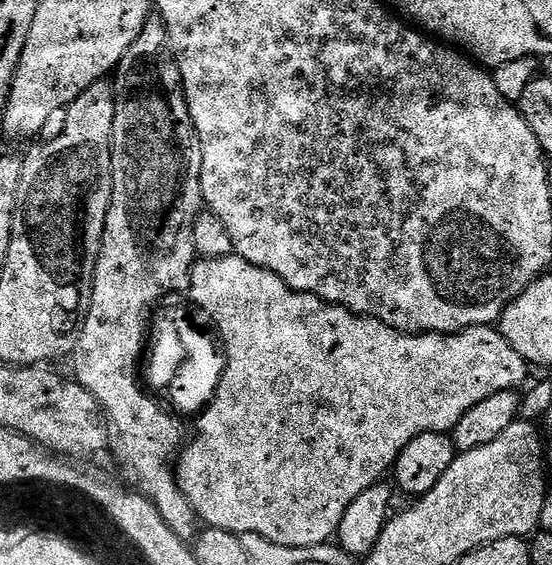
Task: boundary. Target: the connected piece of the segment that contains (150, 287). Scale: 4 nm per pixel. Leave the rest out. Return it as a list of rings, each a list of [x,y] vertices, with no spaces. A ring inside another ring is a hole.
[[[152,17],[146,22],[144,29],[140,29],[140,37],[132,41],[128,53],[124,53],[124,57],[112,72],[112,86],[112,194],[104,225],[104,237],[94,266],[90,307],[80,324],[82,332],[79,333],[78,344],[74,347],[72,375],[102,406],[104,418],[113,431],[112,451],[114,447],[114,455],[122,466],[121,478],[125,486],[147,498],[168,523],[168,529],[172,529],[172,533],[190,541],[196,535],[196,512],[186,494],[178,488],[176,471],[171,466],[172,460],[179,454],[184,443],[182,427],[156,400],[149,399],[154,397],[147,394],[140,382],[140,364],[143,362],[144,348],[148,343],[146,322],[152,319],[152,312],[165,295],[170,295],[173,291],[185,292],[189,288],[190,272],[196,262],[193,225],[198,215],[204,211],[202,146],[192,117],[188,113],[186,94],[182,92],[180,69],[174,59],[174,52],[170,49],[170,38],[161,17]]]

